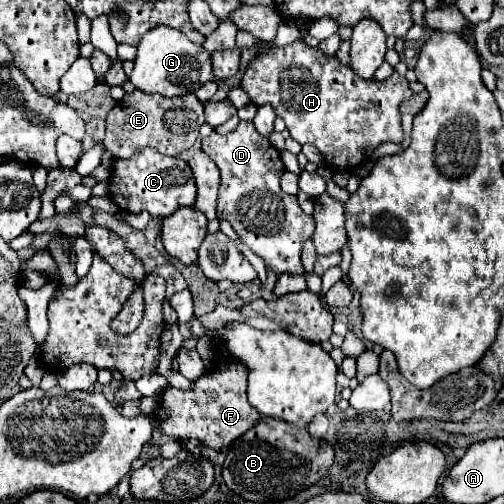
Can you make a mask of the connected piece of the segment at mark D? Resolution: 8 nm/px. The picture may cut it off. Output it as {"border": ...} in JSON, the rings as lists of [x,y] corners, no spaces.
{"border":[[[241,120],[239,126],[229,134],[213,132],[209,138],[203,138],[201,152],[205,152],[221,172],[217,218],[227,220],[243,244],[263,258],[265,266],[275,274],[305,274],[301,250],[303,242],[311,238],[315,222],[299,208],[297,196],[285,194],[279,186],[285,170],[279,150],[255,130],[253,122]]]}

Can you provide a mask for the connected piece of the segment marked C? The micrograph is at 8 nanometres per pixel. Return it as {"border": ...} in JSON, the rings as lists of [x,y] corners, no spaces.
{"border":[[[143,148],[137,150],[131,158],[115,158],[113,170],[109,176],[109,198],[129,214],[149,212],[157,220],[165,220],[175,210],[183,206],[193,206],[195,202],[195,178],[187,162],[163,156],[157,150]]]}

